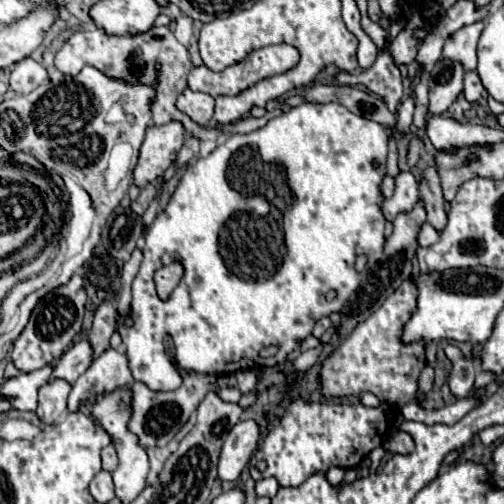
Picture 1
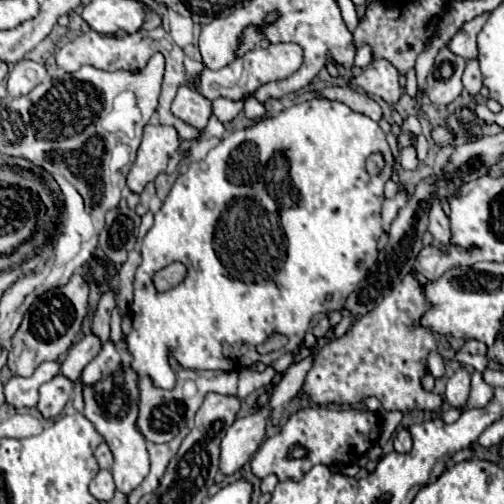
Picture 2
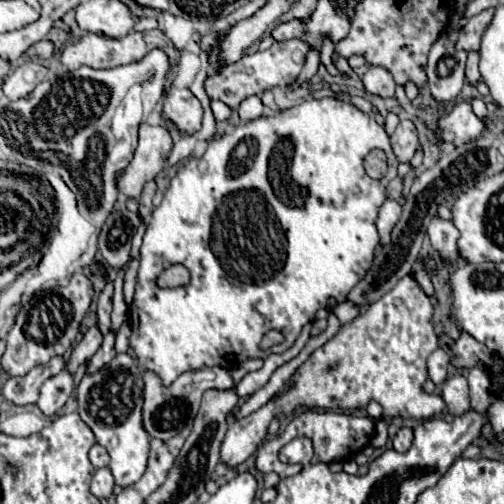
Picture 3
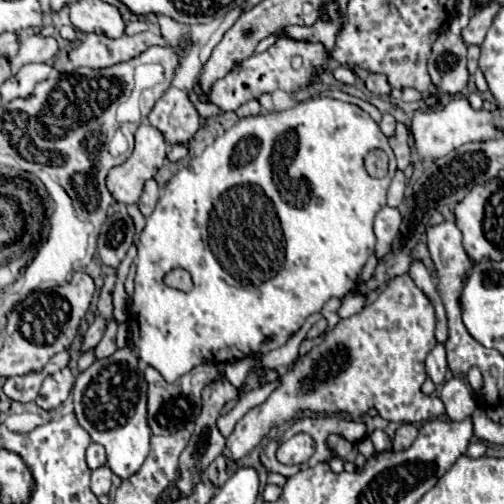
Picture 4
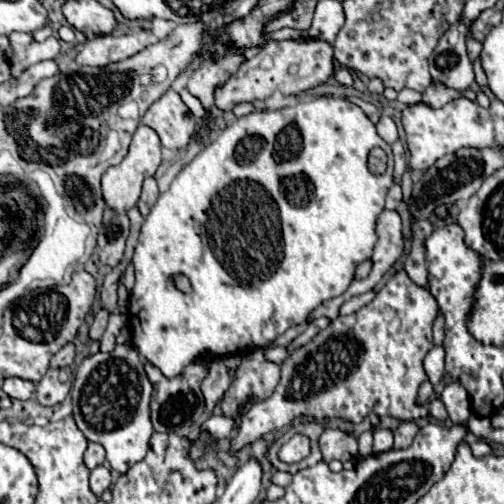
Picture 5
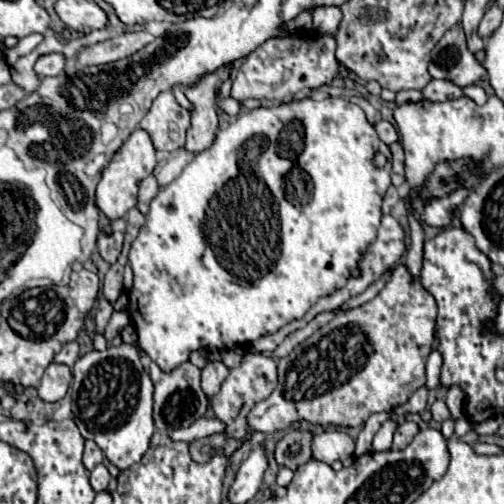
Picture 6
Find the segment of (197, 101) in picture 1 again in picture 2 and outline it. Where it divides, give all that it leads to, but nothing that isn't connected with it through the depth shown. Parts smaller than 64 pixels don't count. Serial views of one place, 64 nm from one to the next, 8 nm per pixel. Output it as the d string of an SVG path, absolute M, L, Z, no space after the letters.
M182 86L172 102L172 112L182 118L184 122L192 124L194 128L206 128L210 116L212 116L212 102L198 94L196 90Z

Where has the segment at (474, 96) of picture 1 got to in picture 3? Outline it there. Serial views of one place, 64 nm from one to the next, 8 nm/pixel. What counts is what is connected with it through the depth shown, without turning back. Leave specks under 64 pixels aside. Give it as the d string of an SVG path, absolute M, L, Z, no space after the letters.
M470 52L468 54L468 62L466 62L466 82L470 86L476 86L480 82L480 72L478 72L478 52Z

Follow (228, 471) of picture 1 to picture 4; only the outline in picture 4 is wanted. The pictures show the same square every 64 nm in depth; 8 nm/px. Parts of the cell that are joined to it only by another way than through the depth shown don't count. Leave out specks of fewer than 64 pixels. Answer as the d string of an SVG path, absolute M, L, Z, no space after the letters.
M408 274L398 276L372 304L364 306L360 314L340 320L322 344L314 346L290 372L282 374L282 384L268 400L252 408L236 424L234 432L226 438L222 454L226 460L238 462L262 442L272 426L292 420L300 410L320 414L346 412L358 418L374 406L386 420L412 424L444 416L442 400L420 390L426 380L424 360L438 344L434 328L436 314L432 302Z

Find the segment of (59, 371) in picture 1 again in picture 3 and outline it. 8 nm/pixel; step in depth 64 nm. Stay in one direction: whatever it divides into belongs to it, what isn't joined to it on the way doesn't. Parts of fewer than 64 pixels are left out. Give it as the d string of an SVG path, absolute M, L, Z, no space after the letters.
M92 326L92 328L84 334L84 338L74 346L74 350L72 350L72 354L70 354L70 360L66 362L66 370L68 370L70 374L74 374L80 364L86 364L86 362L98 352L100 346L102 346L102 334L100 334L100 330L98 330L96 326Z

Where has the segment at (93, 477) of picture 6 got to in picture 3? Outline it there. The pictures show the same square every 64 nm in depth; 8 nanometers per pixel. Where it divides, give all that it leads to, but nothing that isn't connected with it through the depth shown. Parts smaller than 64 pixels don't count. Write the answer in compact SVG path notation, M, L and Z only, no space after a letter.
M108 468L96 470L96 474L92 478L92 484L90 484L90 492L96 498L110 498L112 490L114 490L114 476L112 476L112 472Z

